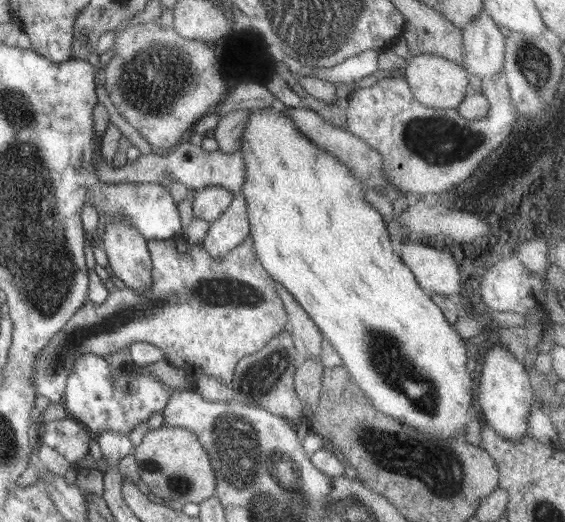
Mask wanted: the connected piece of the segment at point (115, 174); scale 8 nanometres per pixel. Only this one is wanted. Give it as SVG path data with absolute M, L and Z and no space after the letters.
M96 103L93 110L94 117L94 153L93 165L95 166L95 173L102 182L121 184L121 183L152 183L153 185L160 184L164 181L167 174L174 179L174 181L184 184L186 188L198 190L210 186L218 186L228 189L232 193L240 192L244 186L245 178L245 164L240 150L234 154L224 154L222 151L208 152L201 146L192 144L187 138L183 139L178 145L174 146L167 154L160 154L159 152L151 152L148 155L140 155L135 161L130 161L129 164L123 167L113 167L112 164L105 162L101 156L101 139L106 127L108 126L110 118L108 111L102 103Z

